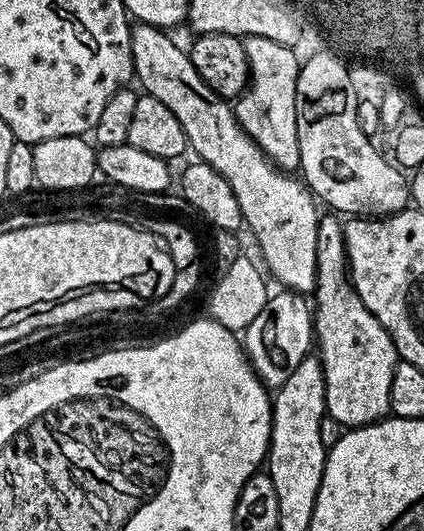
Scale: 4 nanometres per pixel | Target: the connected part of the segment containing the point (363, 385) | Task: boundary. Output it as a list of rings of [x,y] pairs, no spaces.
[[[329,211],[317,222],[317,283],[315,286],[315,298],[317,297],[317,305],[315,301],[315,312],[313,314],[313,327],[315,330],[315,345],[319,350],[321,358],[321,366],[323,367],[323,375],[325,376],[325,412],[330,417],[341,424],[343,427],[356,427],[358,425],[374,425],[376,421],[383,421],[390,416],[389,408],[391,407],[391,379],[395,375],[395,367],[398,363],[397,348],[391,339],[391,335],[387,335],[387,331],[383,327],[383,323],[379,323],[379,319],[375,319],[375,315],[371,315],[371,311],[367,311],[367,307],[359,299],[359,295],[353,288],[347,284],[347,258],[345,255],[345,227],[336,212]]]

